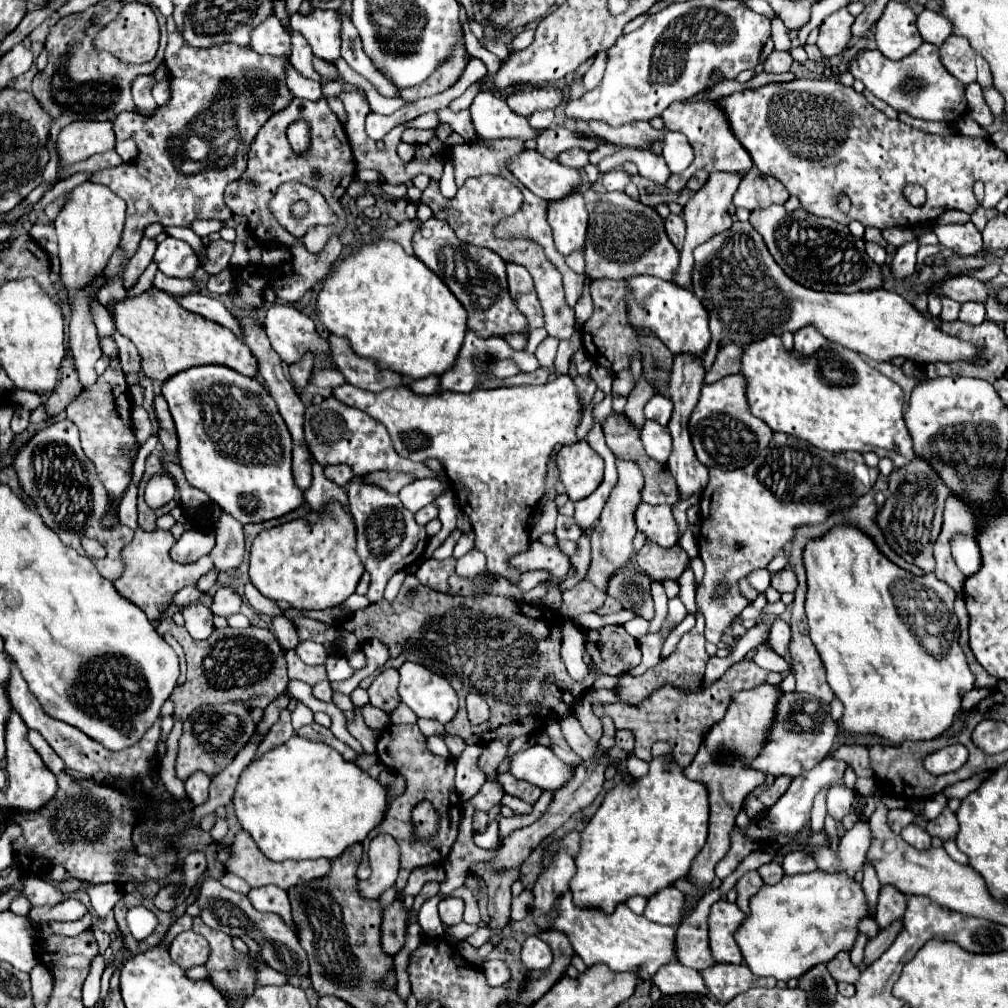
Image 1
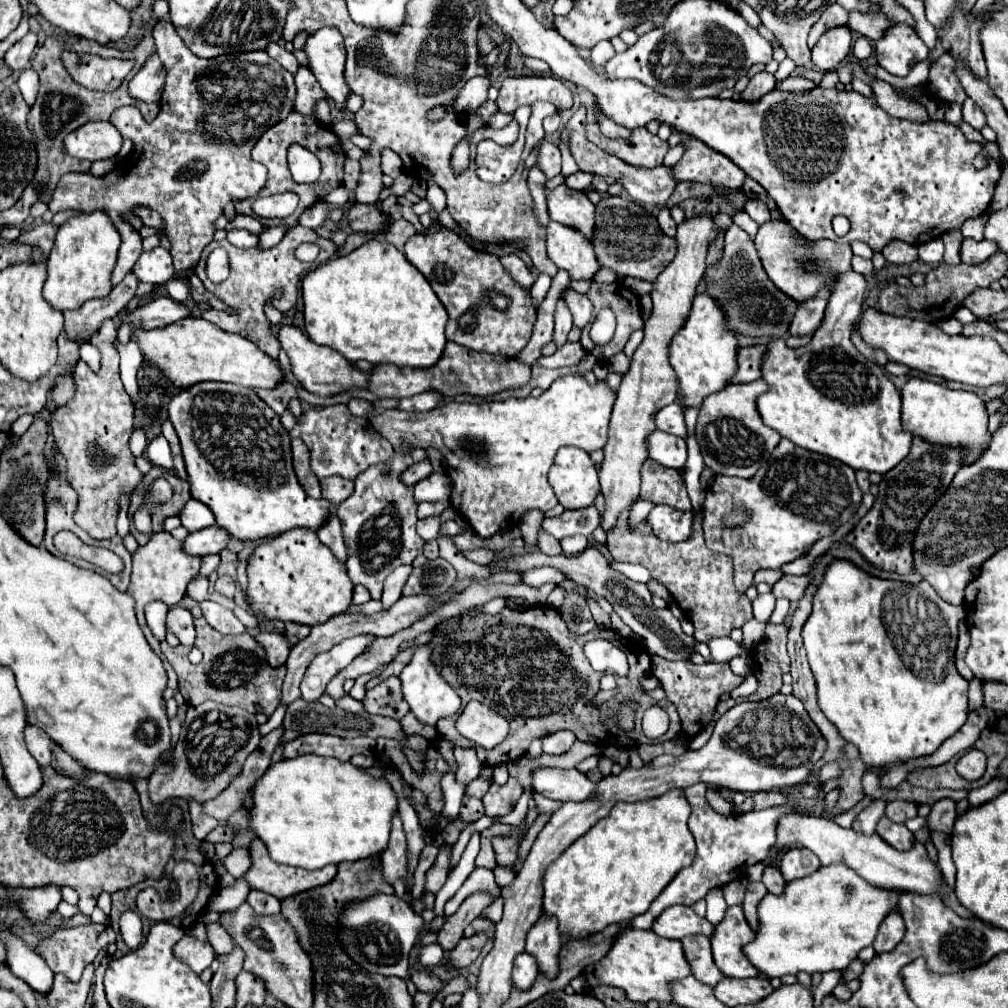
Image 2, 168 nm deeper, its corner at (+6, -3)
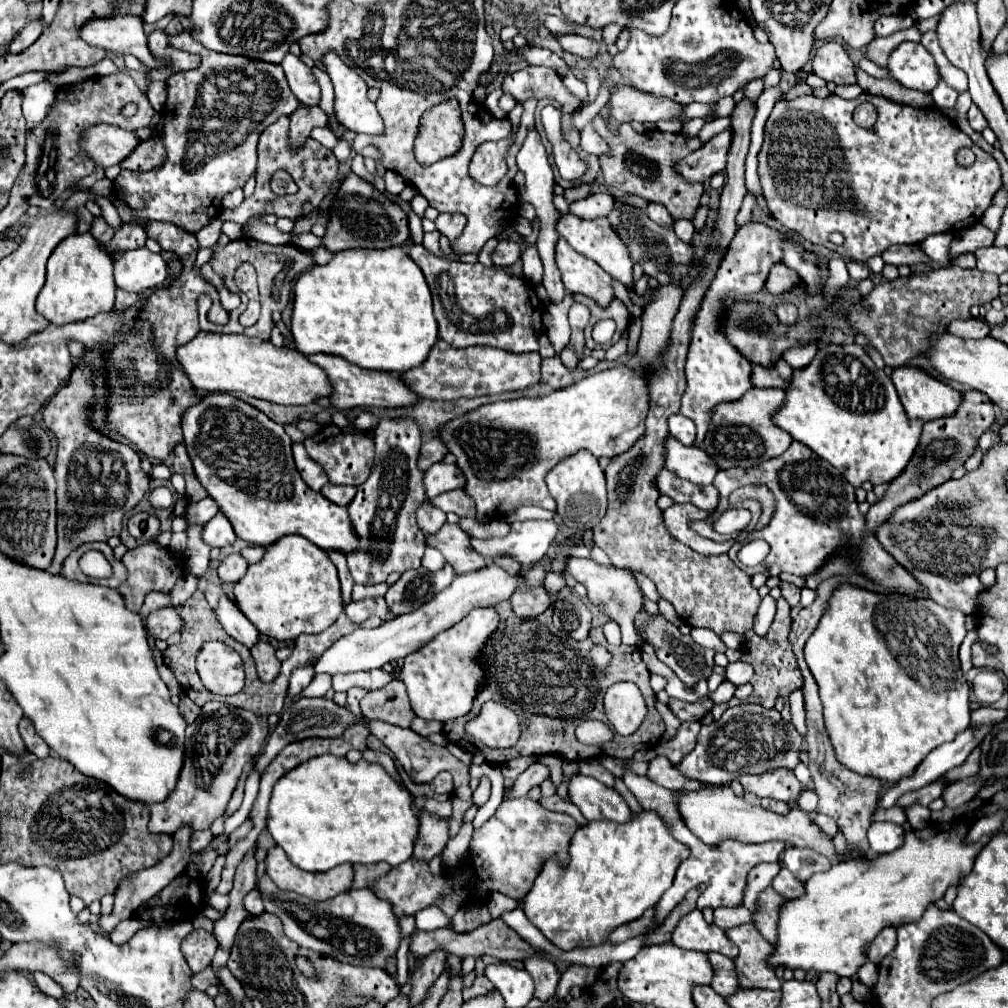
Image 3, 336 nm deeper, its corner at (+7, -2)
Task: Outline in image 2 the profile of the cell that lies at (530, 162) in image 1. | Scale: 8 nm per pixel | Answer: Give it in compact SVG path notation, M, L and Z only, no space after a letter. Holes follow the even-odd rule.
M565 182L557 188L547 188L543 184L543 192L547 198L549 216L555 222L561 222L565 226L573 226L585 234L585 238L591 240L593 236L593 216L595 206L587 198L585 192L569 188Z

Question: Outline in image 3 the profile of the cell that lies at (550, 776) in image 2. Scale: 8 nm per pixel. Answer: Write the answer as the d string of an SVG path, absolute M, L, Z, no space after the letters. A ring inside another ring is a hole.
M574 775L568 787L570 801L582 811L588 821L630 821L634 813L630 811L624 797L594 777Z

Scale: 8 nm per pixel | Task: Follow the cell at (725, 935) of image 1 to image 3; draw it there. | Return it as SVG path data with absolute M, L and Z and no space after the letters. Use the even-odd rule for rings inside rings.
M752 923L728 929L726 935L740 949L738 957L734 959L734 965L742 987L752 987L752 989L782 987L774 967L768 965L768 957L772 955L770 951L774 947L768 941L764 941L764 937L760 937L760 931Z

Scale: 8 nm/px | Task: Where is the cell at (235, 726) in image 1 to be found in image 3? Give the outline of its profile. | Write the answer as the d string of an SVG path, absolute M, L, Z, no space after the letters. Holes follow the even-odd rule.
M220 701L206 703L202 707L202 713L198 715L198 719L192 725L188 725L188 729L186 729L186 761L184 761L180 781L166 801L150 805L152 815L150 815L148 829L152 833L166 833L166 835L176 833L176 829L180 829L182 825L188 825L192 831L210 829L210 825L218 817L224 815L226 805L234 793L234 787L242 775L242 767L260 753L266 737L268 737L268 723L264 717L258 717L250 711L244 711L244 709L238 709L238 707L220 703Z

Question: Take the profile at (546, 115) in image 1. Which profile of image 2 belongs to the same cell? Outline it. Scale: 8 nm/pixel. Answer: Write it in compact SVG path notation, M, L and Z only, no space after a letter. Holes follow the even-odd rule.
M521 106L513 118L519 125L517 142L511 146L501 146L493 140L483 140L477 144L475 156L476 174L485 182L505 182L515 172L524 149L527 122L531 116L531 106Z

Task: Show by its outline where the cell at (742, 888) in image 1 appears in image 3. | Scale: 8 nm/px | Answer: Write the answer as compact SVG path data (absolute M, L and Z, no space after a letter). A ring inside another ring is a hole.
M772 887L762 891L762 895L758 899L760 909L754 915L754 925L764 935L764 939L770 941L772 945L776 943L776 921L780 917L780 905L784 905L784 901L788 901L788 899L780 897Z

